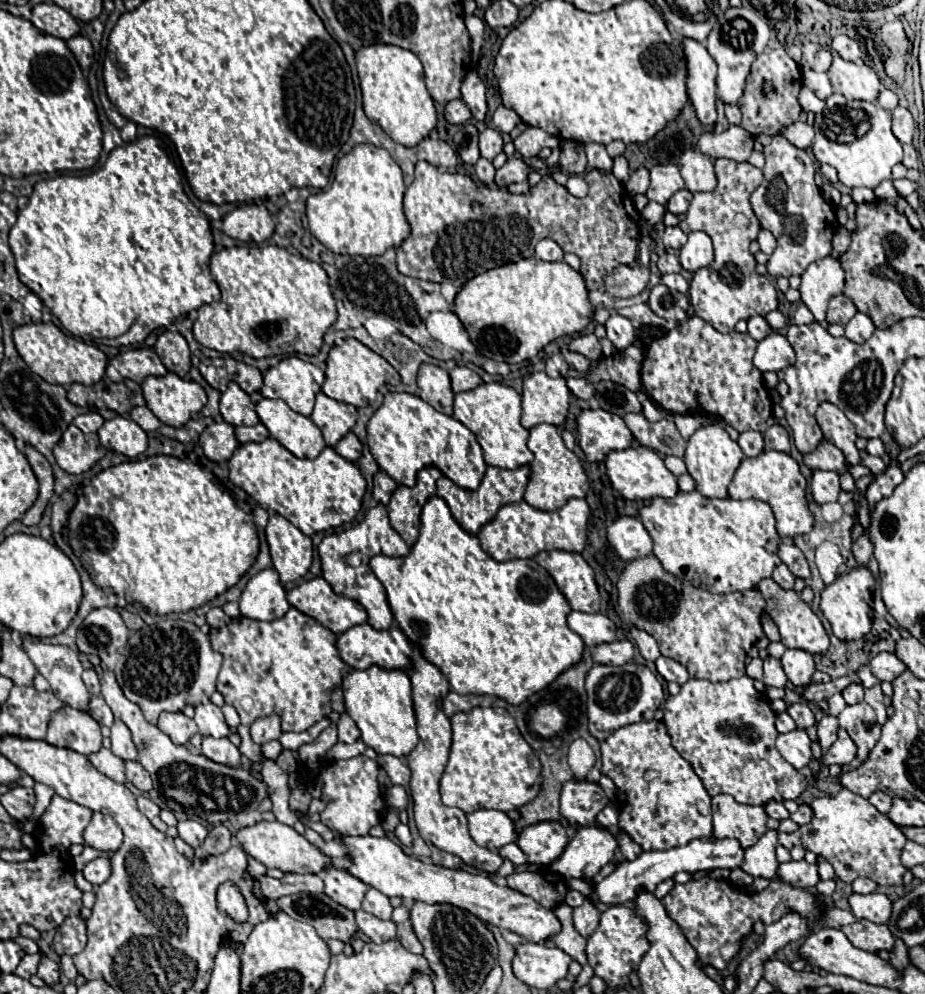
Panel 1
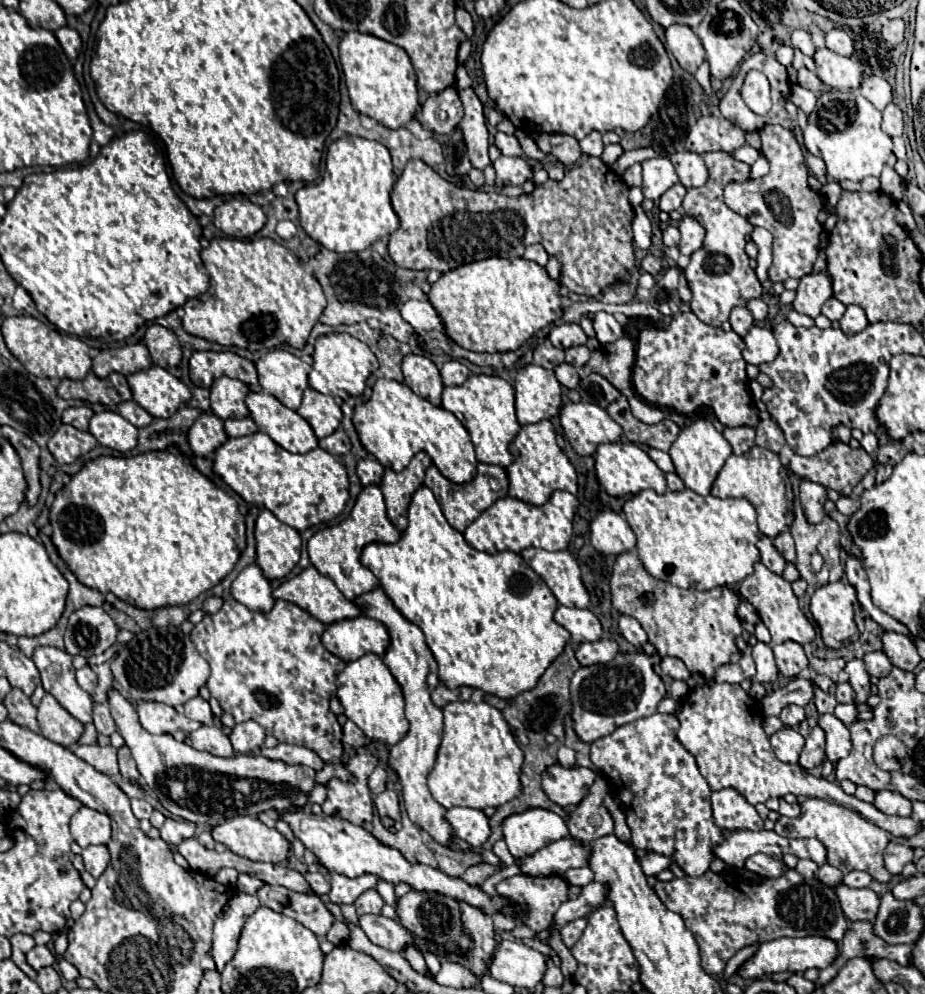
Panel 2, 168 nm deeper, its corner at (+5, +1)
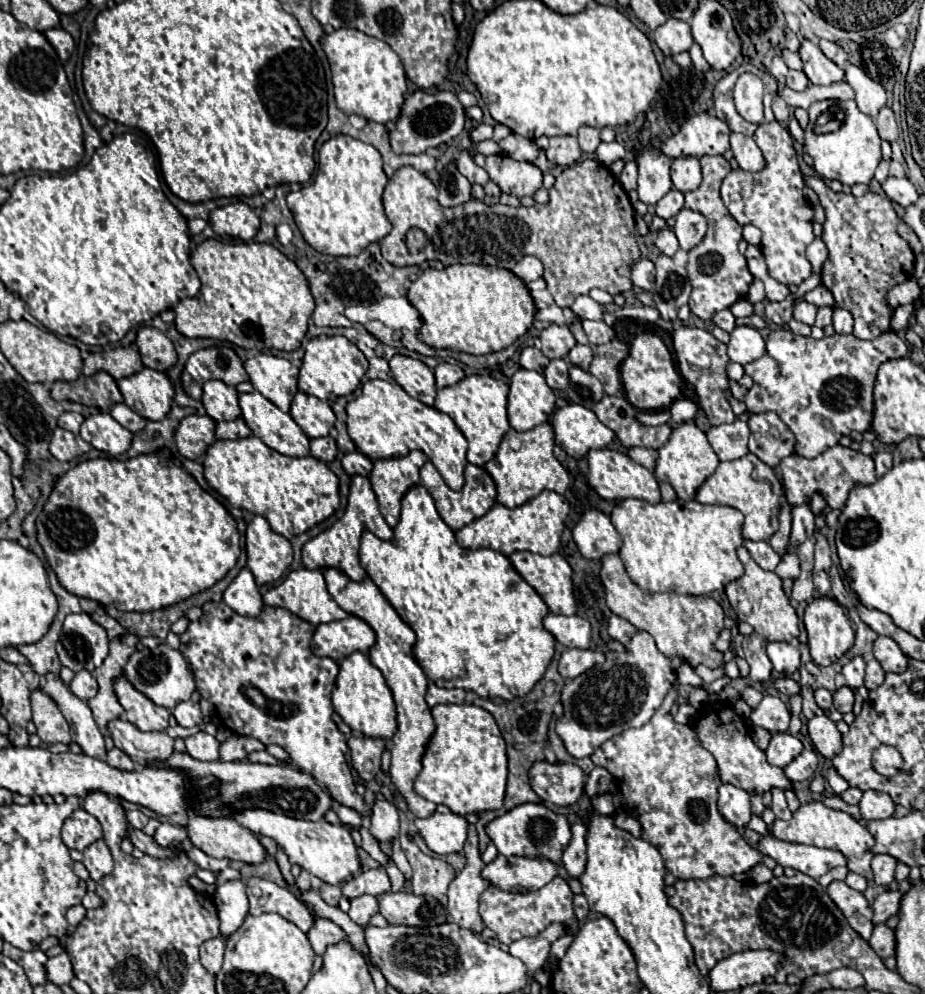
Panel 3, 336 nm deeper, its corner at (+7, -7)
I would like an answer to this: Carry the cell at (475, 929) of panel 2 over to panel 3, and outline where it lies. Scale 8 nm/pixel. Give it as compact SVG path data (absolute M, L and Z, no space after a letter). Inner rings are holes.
M469 824L465 858L467 858L465 868L449 884L447 912L451 914L451 918L457 926L471 930L475 934L481 934L485 924L479 916L479 896L483 894L483 890L487 890L491 886L491 882L481 876L485 862L481 860L481 854L479 854L477 832L475 832L473 824Z

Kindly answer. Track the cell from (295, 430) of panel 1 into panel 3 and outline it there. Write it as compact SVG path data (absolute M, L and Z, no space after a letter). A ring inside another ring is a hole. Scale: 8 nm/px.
M259 392L239 394L239 406L243 410L243 420L255 436L259 436L269 448L285 456L307 456L309 438L297 426L297 422L281 412L273 402L269 402Z

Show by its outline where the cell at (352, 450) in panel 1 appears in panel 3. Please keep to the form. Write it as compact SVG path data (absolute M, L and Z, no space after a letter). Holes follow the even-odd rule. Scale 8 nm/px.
M325 436L325 438L317 438L317 440L311 440L311 456L323 460L323 462L333 462L337 458L339 450L337 450L337 442L335 438L331 436Z

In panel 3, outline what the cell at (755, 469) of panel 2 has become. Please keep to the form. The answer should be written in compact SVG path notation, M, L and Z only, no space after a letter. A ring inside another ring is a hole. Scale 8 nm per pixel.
M745 454L739 460L731 462L721 462L715 474L711 474L703 486L697 490L695 500L701 504L725 504L741 510L745 514L745 524L743 524L743 538L747 540L769 540L777 530L771 524L773 508L770 501L780 501L783 496L783 487L779 482L773 468L761 462L755 454Z

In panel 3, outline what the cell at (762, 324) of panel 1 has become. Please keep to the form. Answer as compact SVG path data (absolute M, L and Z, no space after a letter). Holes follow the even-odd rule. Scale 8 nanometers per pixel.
M723 310L723 312L717 312L715 314L715 320L713 320L719 328L723 328L725 332L731 332L737 324L735 324L735 316L731 314L731 310Z

